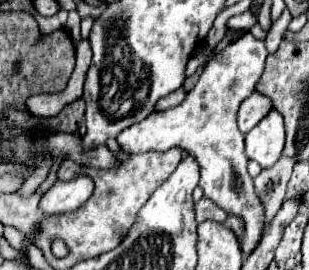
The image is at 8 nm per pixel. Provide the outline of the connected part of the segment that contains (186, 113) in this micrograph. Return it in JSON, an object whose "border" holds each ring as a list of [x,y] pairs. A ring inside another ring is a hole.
{"border":[[[246,33],[244,43],[242,39],[232,41],[204,67],[196,87],[180,105],[166,111],[154,111],[150,117],[146,117],[146,121],[134,123],[118,135],[118,143],[126,153],[166,151],[172,147],[186,149],[200,165],[200,187],[204,195],[226,213],[234,213],[244,219],[244,253],[250,253],[264,233],[264,209],[254,193],[252,177],[246,171],[248,157],[244,155],[244,133],[238,129],[236,113],[240,103],[254,91],[266,57],[268,51],[264,43]]]}

